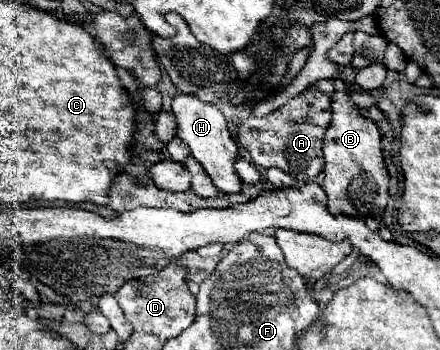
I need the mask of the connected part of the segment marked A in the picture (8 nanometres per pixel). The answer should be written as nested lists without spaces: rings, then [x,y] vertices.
[[[314,88],[304,90],[300,96],[292,98],[282,108],[274,110],[264,118],[248,118],[236,130],[236,142],[246,148],[252,156],[252,162],[260,168],[278,168],[296,178],[298,184],[306,184],[322,172],[322,138],[326,126],[330,124],[332,102],[328,94],[322,94]]]

